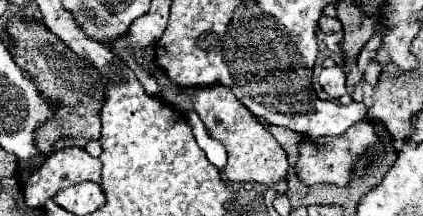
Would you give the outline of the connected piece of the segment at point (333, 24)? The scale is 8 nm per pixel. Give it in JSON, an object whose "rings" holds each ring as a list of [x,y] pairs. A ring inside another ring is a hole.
{"rings":[[[322,16],[320,18],[320,30],[324,34],[334,34],[334,32],[342,32],[342,24],[338,18],[330,18],[330,16]]]}

